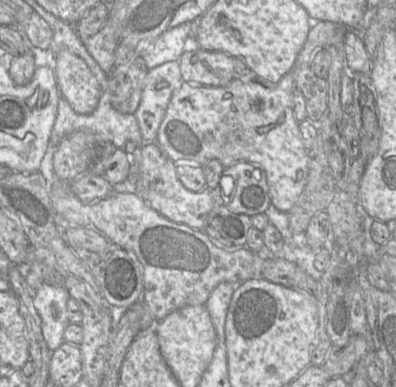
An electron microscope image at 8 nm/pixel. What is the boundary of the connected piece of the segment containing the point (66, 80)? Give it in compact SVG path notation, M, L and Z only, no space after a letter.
M68 49L56 55L55 75L61 95L79 114L90 114L98 106L101 88L87 63Z

